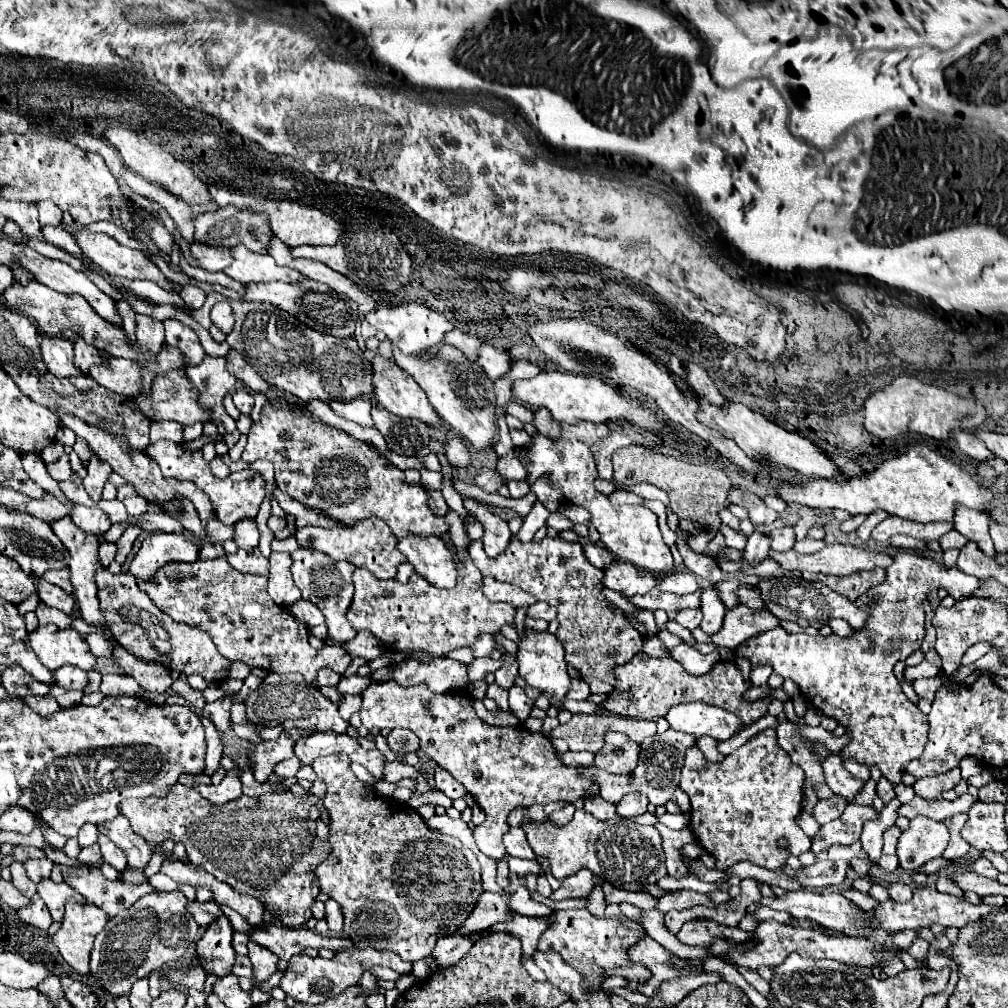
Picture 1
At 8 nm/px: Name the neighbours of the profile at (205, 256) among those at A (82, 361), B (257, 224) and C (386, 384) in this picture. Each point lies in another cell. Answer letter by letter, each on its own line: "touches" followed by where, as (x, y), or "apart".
A: apart
B: touches (210, 246)
C: apart

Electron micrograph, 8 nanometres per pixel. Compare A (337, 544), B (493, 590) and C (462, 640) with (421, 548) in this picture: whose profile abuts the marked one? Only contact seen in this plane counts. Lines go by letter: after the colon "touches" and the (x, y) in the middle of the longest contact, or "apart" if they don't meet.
A: touches (400, 550)
B: apart
C: touches (435, 583)

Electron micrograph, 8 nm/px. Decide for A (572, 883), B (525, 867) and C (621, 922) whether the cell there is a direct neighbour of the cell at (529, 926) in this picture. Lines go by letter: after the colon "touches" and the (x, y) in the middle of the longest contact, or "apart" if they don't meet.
A: apart
B: apart
C: touches (542, 932)

